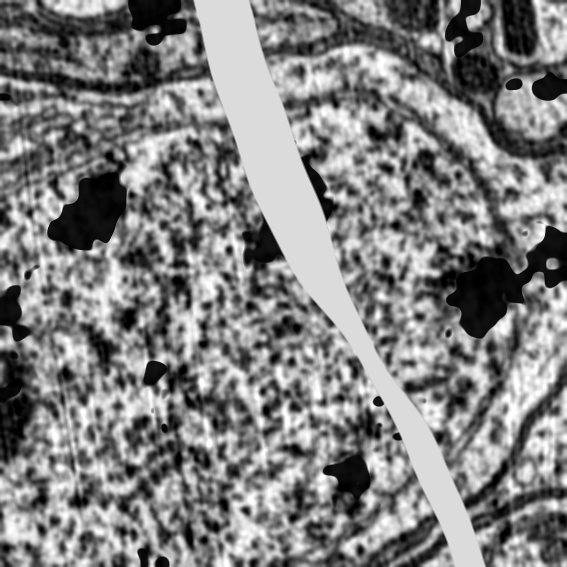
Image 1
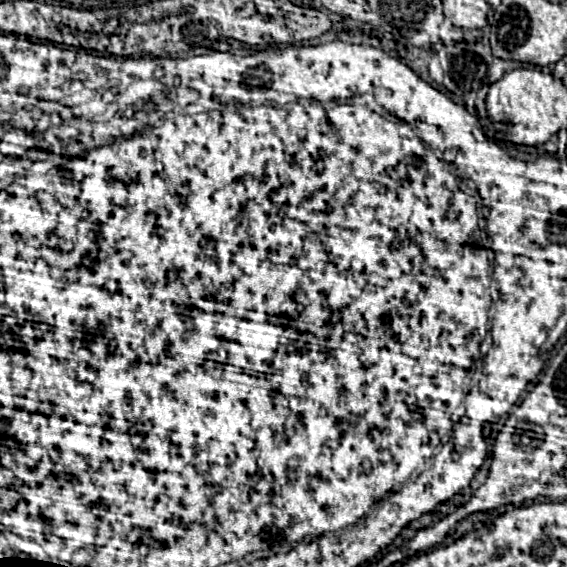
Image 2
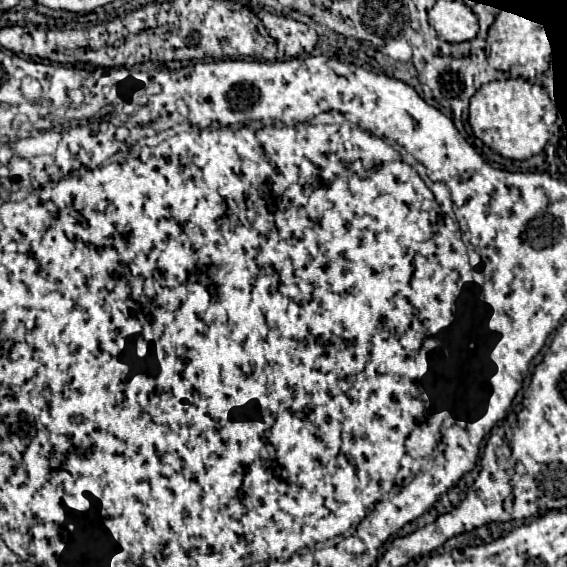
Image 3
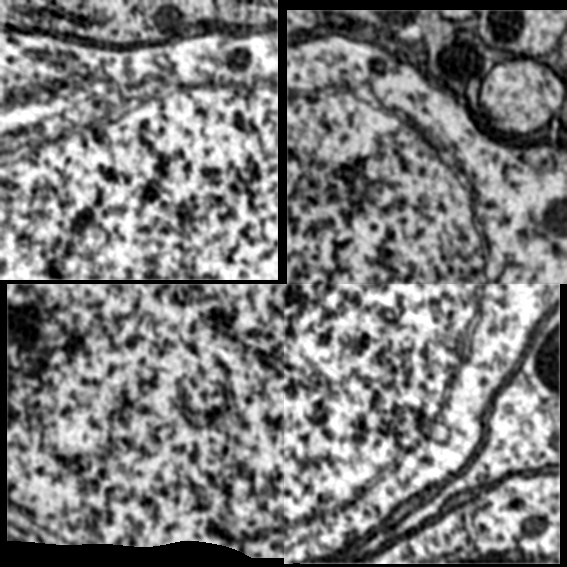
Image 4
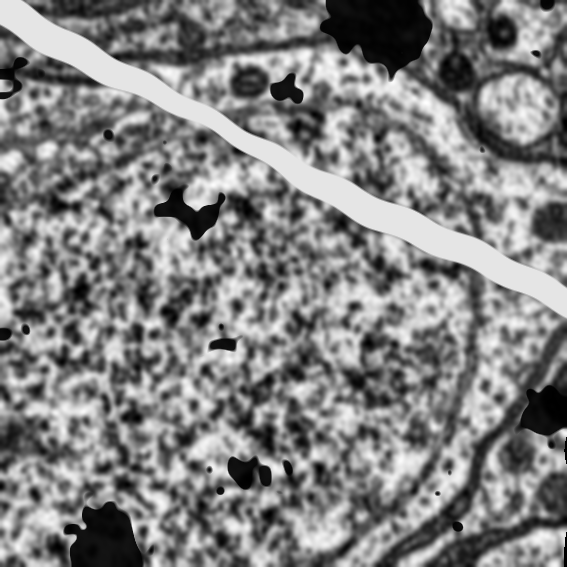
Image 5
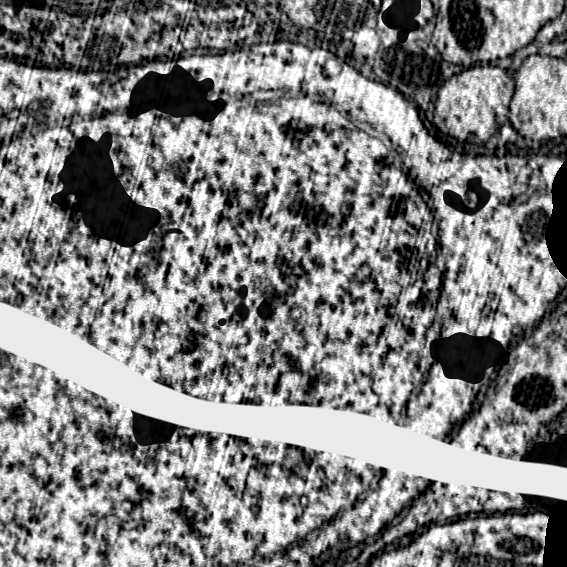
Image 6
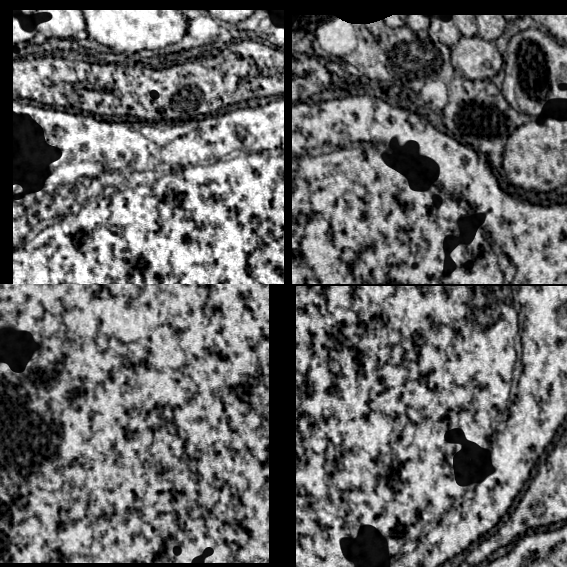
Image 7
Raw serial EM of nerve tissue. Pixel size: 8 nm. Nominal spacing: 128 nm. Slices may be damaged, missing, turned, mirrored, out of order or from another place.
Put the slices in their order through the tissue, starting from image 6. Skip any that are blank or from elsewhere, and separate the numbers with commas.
6, 7, 1, 4, 2, 5, 3

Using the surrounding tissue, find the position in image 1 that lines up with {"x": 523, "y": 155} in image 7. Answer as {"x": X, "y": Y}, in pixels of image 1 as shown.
{"x": 514, "y": 107}

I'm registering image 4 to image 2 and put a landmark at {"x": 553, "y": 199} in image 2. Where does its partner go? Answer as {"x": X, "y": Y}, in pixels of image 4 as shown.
{"x": 546, "y": 189}

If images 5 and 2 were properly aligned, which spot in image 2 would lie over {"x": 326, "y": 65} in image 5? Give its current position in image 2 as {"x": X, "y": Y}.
{"x": 333, "y": 67}

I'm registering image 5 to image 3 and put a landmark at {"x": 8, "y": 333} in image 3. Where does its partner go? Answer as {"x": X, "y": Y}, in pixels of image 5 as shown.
{"x": 1, "y": 348}

